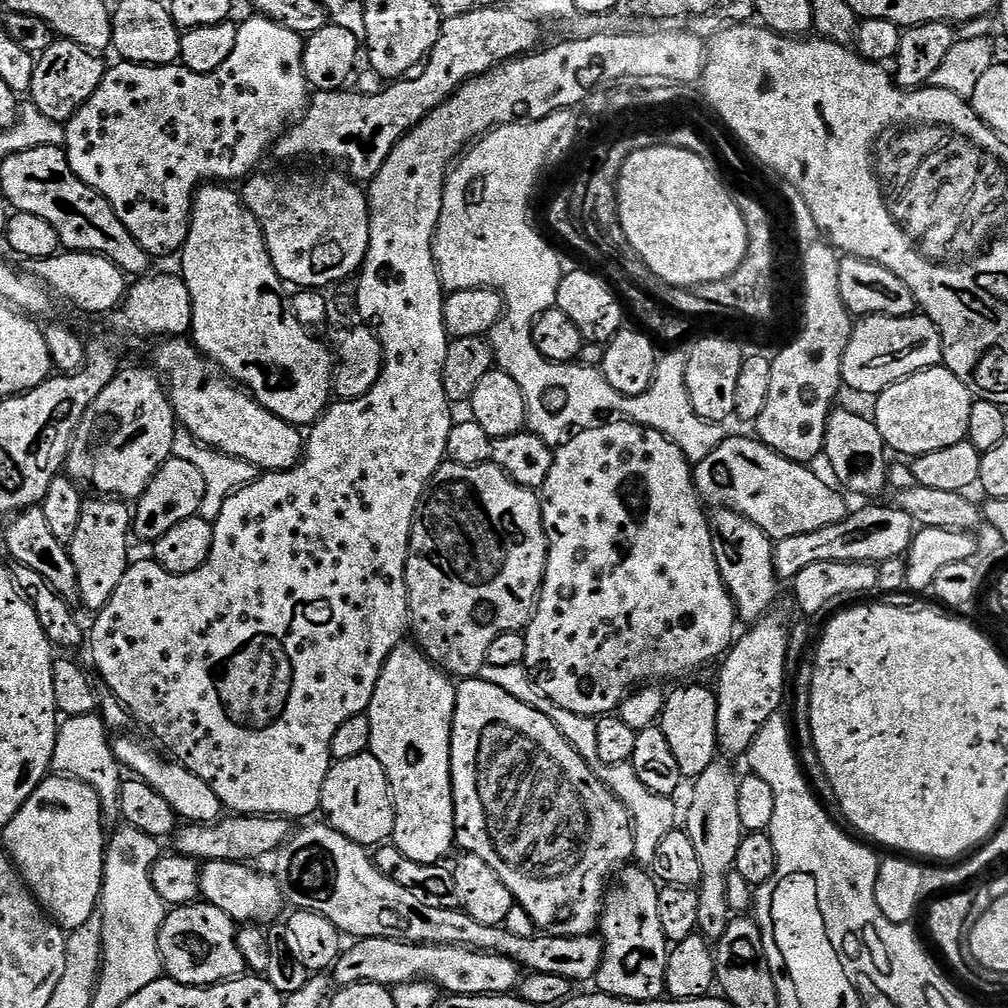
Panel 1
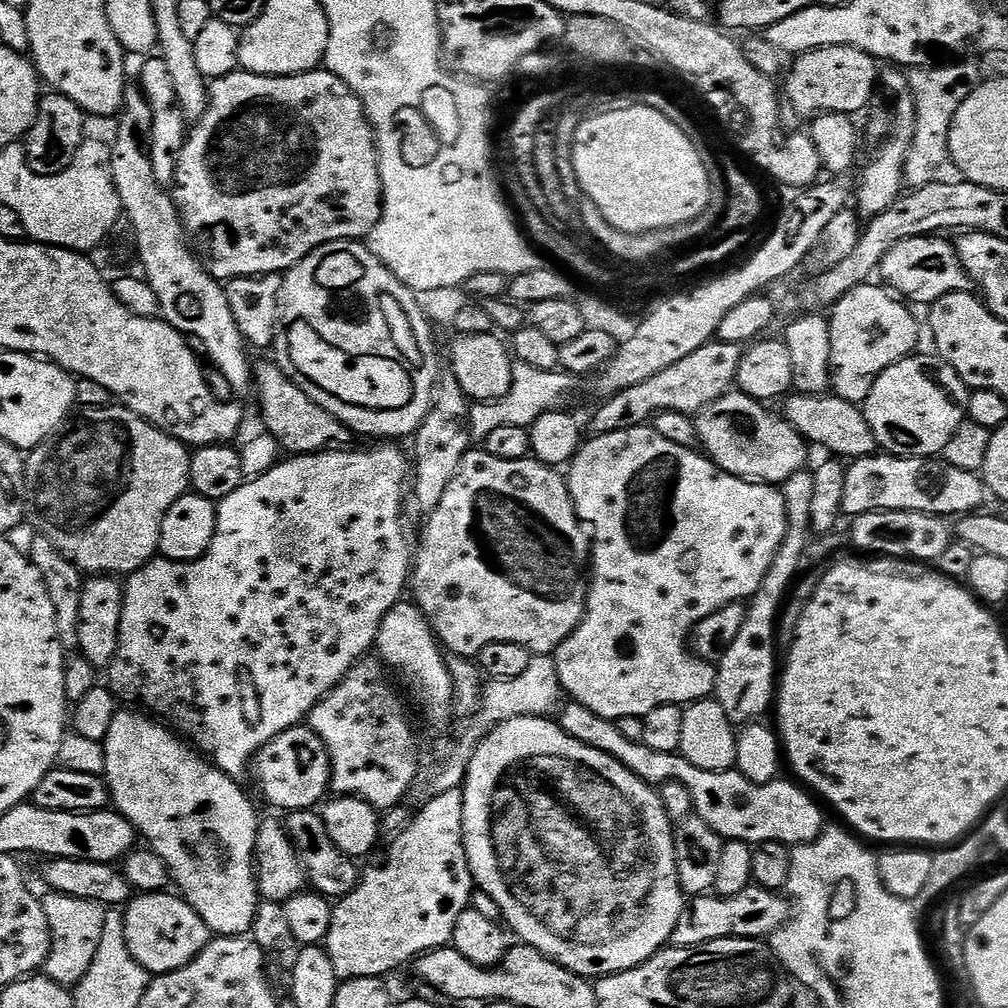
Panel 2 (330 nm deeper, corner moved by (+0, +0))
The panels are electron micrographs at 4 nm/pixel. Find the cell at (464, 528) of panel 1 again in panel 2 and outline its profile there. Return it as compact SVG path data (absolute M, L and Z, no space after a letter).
M469 450L454 482L446 486L446 494L442 494L442 502L427 517L428 525L420 536L420 549L415 549L414 563L410 568L410 592L413 592L414 603L428 619L428 624L436 635L437 641L451 655L479 657L480 651L490 642L514 642L526 646L533 654L552 654L556 648L584 621L584 613L588 611L588 585L590 583L590 536L579 516L572 496L568 493L568 482L560 476L555 467L540 463L535 458L527 460L507 460L494 458L494 454L483 450Z

